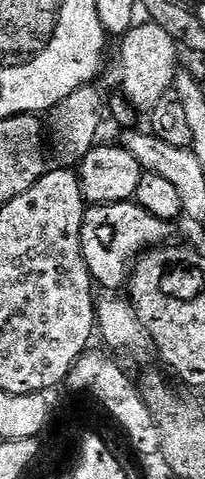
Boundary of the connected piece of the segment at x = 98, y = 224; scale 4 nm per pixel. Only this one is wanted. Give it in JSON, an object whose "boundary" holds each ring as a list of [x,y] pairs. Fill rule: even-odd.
{"boundary":[[[131,203],[91,205],[83,214],[81,243],[83,257],[87,260],[94,284],[104,285],[107,289],[119,289],[122,285],[124,288],[137,260],[135,245],[143,245],[150,250],[166,242],[163,240],[167,237],[167,229],[169,229],[168,222],[157,219],[152,213],[146,213],[143,209],[135,213],[135,217],[131,217]],[[135,225],[139,225],[139,229],[147,229],[147,233],[143,233],[143,237],[135,237]]]}

